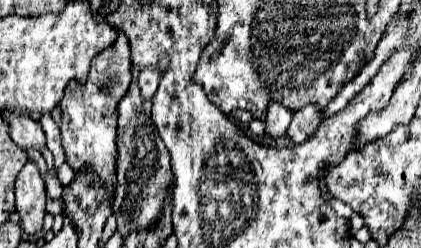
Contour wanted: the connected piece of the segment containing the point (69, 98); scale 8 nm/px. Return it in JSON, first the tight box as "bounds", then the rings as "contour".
{"bounds":[60,32,130,202],"contour":[[[118,32],[118,40],[106,50],[100,52],[90,66],[90,74],[88,74],[88,82],[86,86],[78,84],[78,82],[70,82],[66,86],[66,92],[60,100],[60,108],[62,108],[62,146],[64,146],[64,154],[66,154],[66,162],[72,166],[74,174],[82,172],[82,170],[92,170],[100,176],[102,184],[108,188],[110,192],[110,202],[114,200],[114,188],[116,188],[116,106],[120,102],[120,98],[126,94],[128,86],[130,86],[130,44],[124,32]]]}

